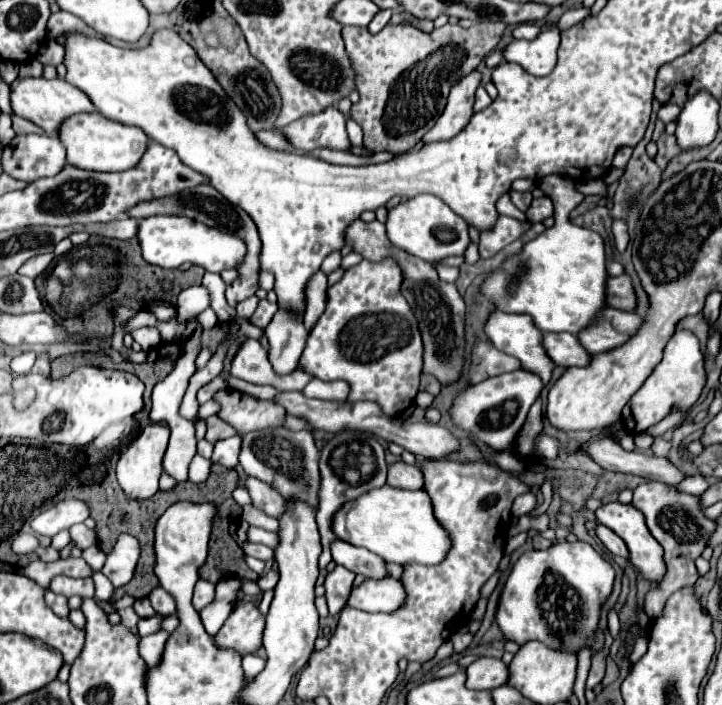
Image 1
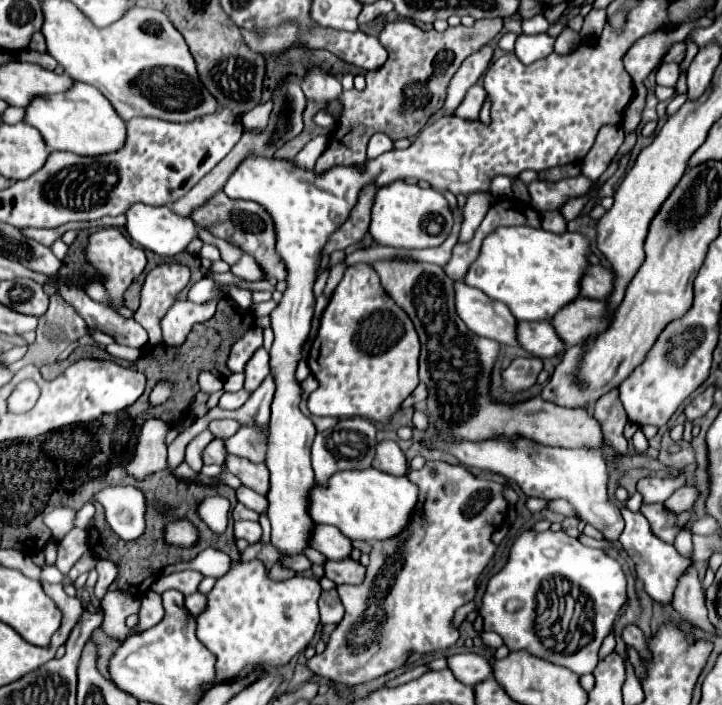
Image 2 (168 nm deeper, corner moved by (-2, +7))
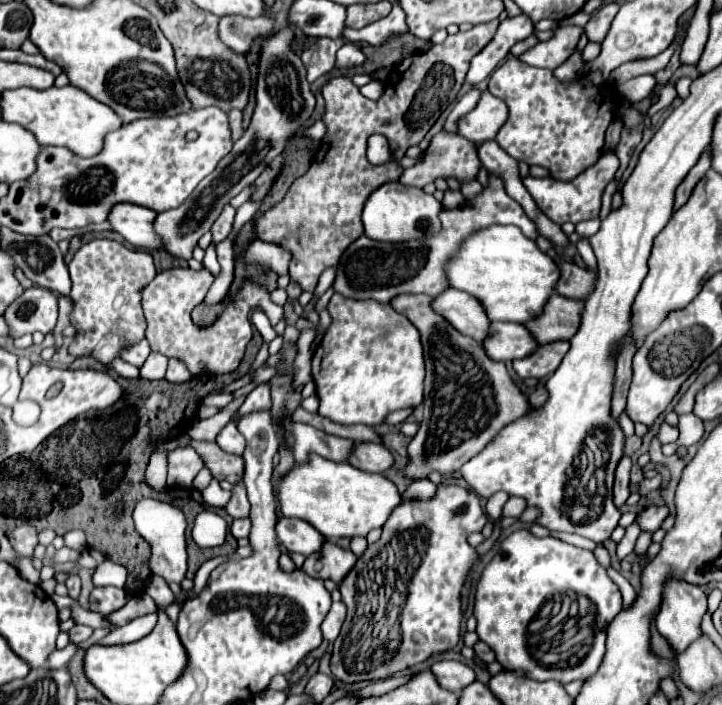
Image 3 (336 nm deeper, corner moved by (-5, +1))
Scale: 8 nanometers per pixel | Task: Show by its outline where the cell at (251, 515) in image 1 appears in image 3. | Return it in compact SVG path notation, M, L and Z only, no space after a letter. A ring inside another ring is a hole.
M212 480L208 488L202 490L202 496L204 496L204 502L210 504L210 506L216 506L216 508L224 508L226 502L230 502L232 498L232 492L226 492L220 488L218 480Z

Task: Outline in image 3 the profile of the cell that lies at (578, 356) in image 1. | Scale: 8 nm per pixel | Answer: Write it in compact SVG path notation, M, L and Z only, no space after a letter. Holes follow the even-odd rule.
M492 322L490 336L482 346L492 360L526 358L540 348L540 344L534 342L530 330L514 322Z

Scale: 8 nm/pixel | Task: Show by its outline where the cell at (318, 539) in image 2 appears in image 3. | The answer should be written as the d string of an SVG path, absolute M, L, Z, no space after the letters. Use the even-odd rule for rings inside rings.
M282 518L276 524L276 534L290 552L300 552L304 556L318 554L318 550L322 550L322 542L326 542L326 538L322 538L314 526L298 518Z

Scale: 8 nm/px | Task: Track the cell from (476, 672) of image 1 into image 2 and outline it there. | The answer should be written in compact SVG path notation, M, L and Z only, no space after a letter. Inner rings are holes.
M453 654L447 658L447 666L453 676L467 686L475 686L491 674L489 662L479 654Z

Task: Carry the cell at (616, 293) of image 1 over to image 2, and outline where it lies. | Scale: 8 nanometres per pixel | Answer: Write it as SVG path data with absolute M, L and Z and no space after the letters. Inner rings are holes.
M601 264L587 266L587 270L579 282L581 296L605 300L611 294L611 288L613 288L613 274L607 268L603 268Z

